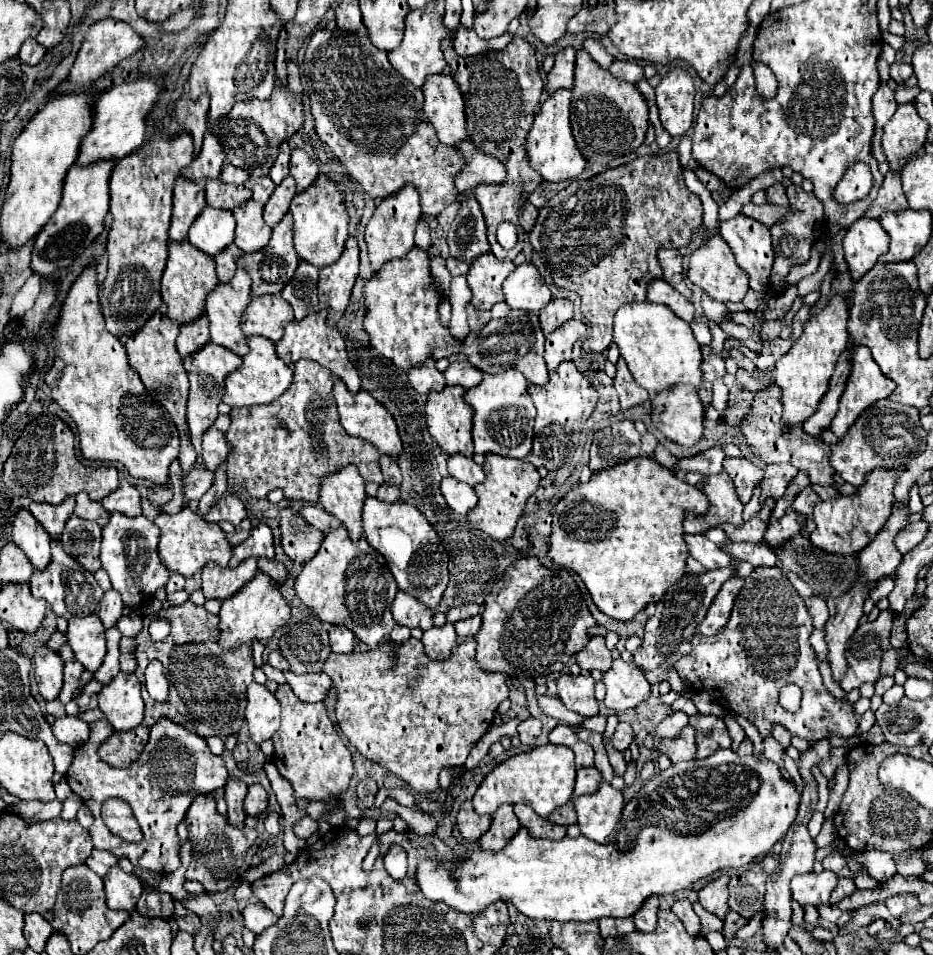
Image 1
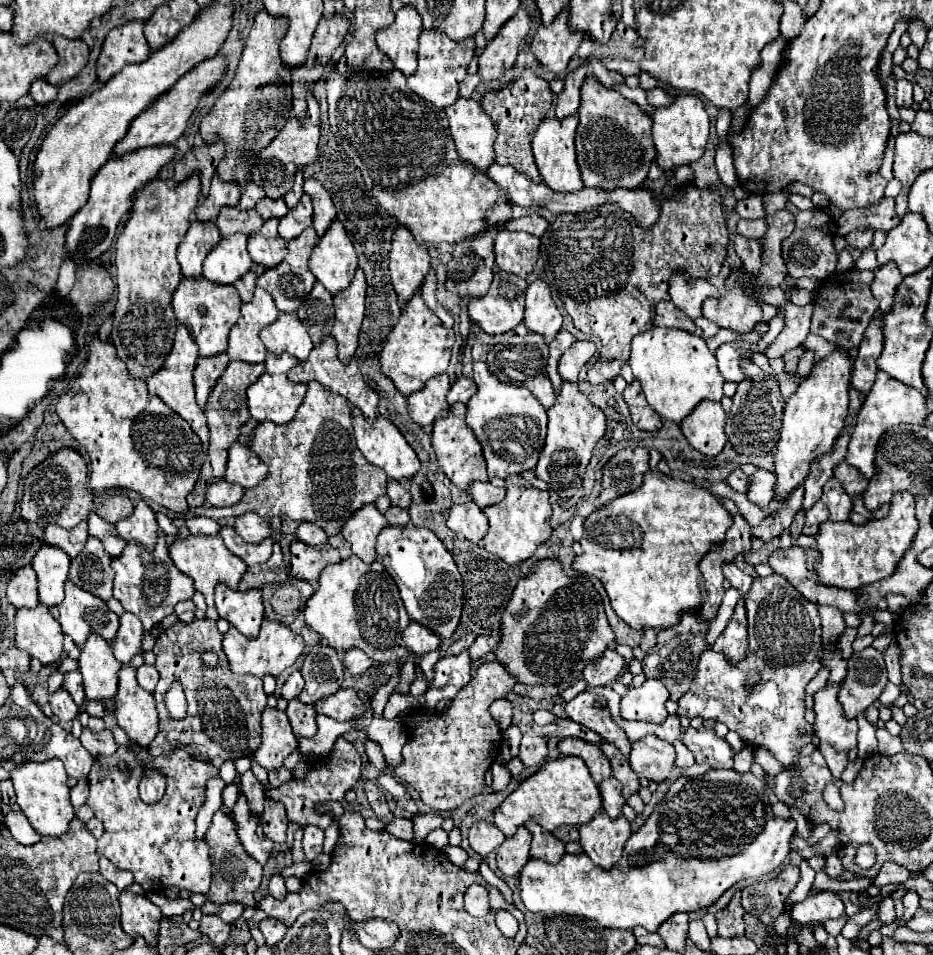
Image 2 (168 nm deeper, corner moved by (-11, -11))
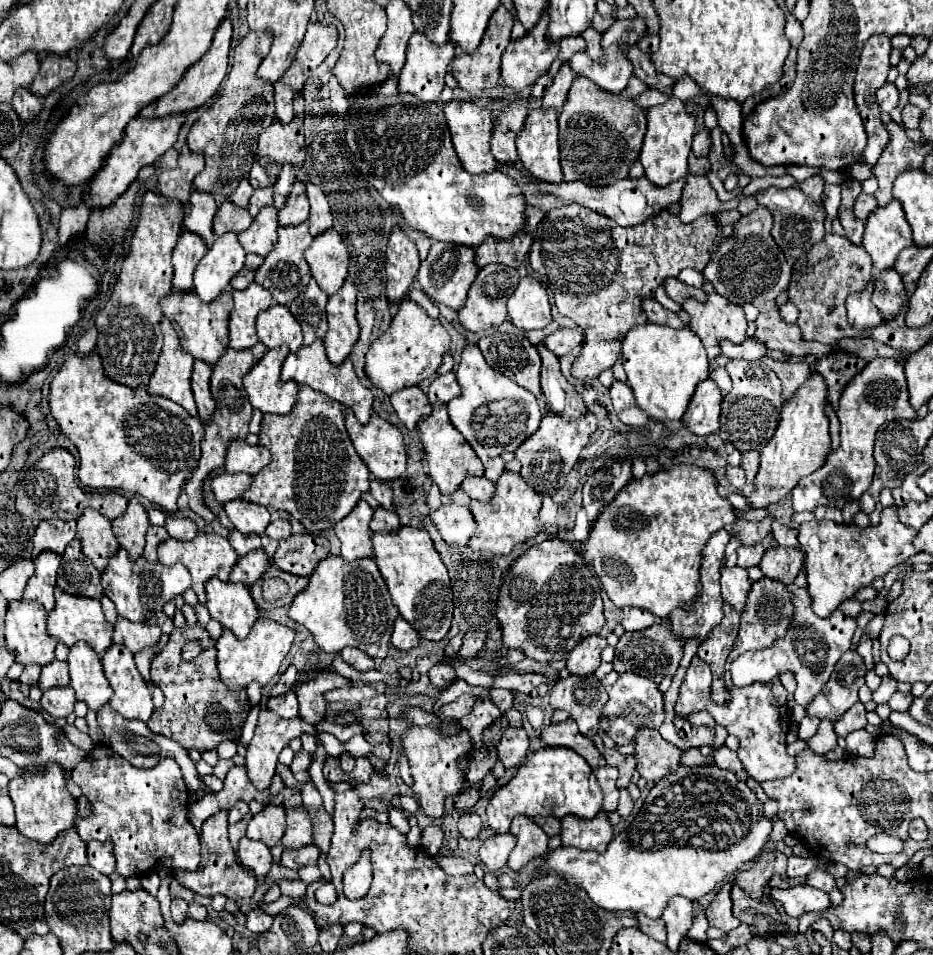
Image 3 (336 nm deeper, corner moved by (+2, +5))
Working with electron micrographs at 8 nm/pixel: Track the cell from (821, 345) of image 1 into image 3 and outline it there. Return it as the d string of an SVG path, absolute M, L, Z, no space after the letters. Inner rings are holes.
M813 372L809 380L797 390L797 394L783 404L779 428L775 430L775 436L761 448L761 466L755 476L753 490L747 498L753 508L767 508L771 504L779 504L799 484L801 478L809 476L825 464L831 450L825 404L827 386L817 372Z

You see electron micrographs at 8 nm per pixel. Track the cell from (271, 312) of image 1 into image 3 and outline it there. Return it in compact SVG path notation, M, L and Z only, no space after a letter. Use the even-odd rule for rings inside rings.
M271 306L257 318L257 336L267 348L279 348L287 344L291 352L297 352L303 344L301 326L293 318L287 306Z

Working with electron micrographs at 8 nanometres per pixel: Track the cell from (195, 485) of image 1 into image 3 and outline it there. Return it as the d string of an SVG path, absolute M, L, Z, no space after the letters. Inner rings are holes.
M223 472L219 476L213 478L211 482L211 488L217 496L217 500L221 504L225 502L231 502L231 500L241 500L245 490L249 488L251 484L251 476L245 476L245 474L229 474L229 472Z

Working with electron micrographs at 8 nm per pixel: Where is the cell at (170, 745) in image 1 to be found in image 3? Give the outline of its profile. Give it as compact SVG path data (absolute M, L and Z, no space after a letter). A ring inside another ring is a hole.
M95 746L89 756L75 766L71 778L81 786L83 794L89 798L93 814L87 820L77 822L77 832L81 840L111 842L117 860L117 872L121 876L139 876L155 866L163 856L173 858L173 866L181 870L195 870L199 866L199 836L187 818L189 790L183 782L181 768L173 758L163 758L153 768L133 768L125 758L117 756L109 746Z

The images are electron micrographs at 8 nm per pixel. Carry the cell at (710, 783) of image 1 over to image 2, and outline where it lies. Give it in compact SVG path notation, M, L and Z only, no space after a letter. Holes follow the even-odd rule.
M708 770L706 774L702 776L696 776L696 778L688 778L688 776L680 776L678 780L672 782L672 786L668 788L666 796L662 802L656 804L658 808L648 816L648 820L644 822L644 826L640 828L640 832L634 832L630 842L626 844L626 866L624 866L624 860L620 860L614 868L610 870L604 870L604 868L598 868L586 854L564 854L562 860L558 864L542 864L542 860L528 860L518 876L518 882L520 882L520 898L524 902L524 906L534 912L534 914L540 914L542 918L550 918L550 916L582 916L582 918L588 918L588 920L594 920L598 924L602 924L604 928L636 928L636 926L642 926L646 928L648 932L656 932L658 926L670 918L674 912L696 912L700 908L706 908L710 906L712 902L716 902L730 886L734 886L736 882L740 880L746 880L746 878L760 878L760 876L766 876L770 874L772 870L776 870L784 860L786 856L790 854L790 840L796 832L796 822L792 818L784 820L784 818L778 818L772 810L770 810L770 802L768 802L768 794L766 794L766 788L764 788L764 780L756 778L752 772L746 772L746 774L740 774L736 770Z

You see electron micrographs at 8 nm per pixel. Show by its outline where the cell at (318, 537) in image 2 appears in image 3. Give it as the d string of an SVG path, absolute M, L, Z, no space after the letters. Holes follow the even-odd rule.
M275 520L275 522L271 522L271 524L267 526L265 534L267 534L269 538L275 538L275 540L289 538L289 534L291 534L291 524L289 524L287 520Z

